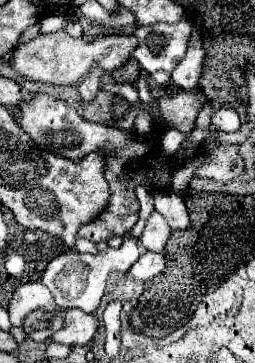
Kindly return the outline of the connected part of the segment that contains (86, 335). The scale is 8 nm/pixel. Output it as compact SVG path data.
M77 308L65 310L65 328L53 334L53 340L61 342L61 344L69 344L69 346L85 346L93 340L97 328L99 328L99 320L95 314L85 314Z

